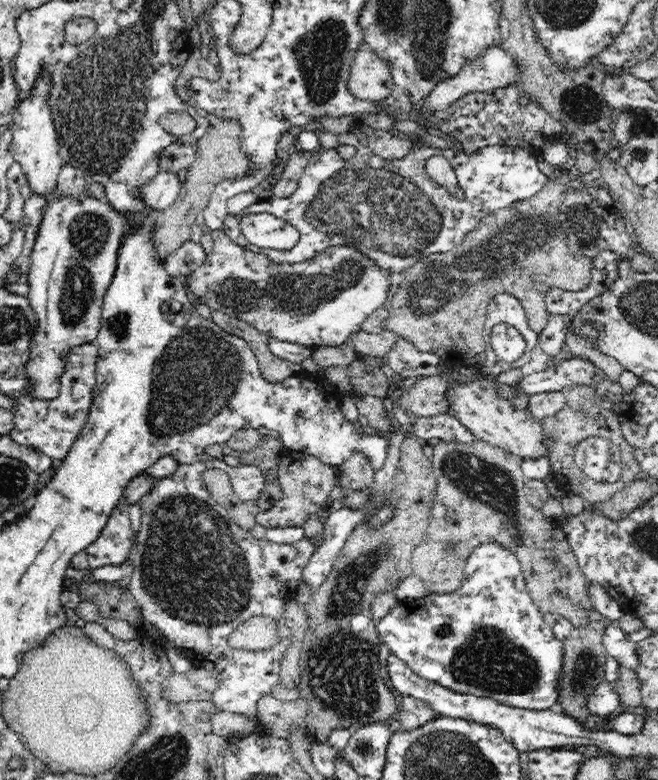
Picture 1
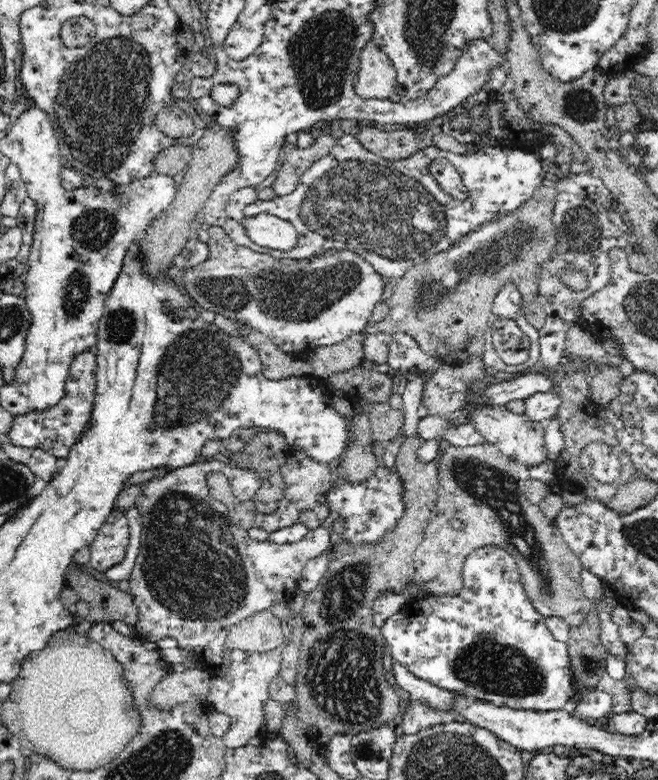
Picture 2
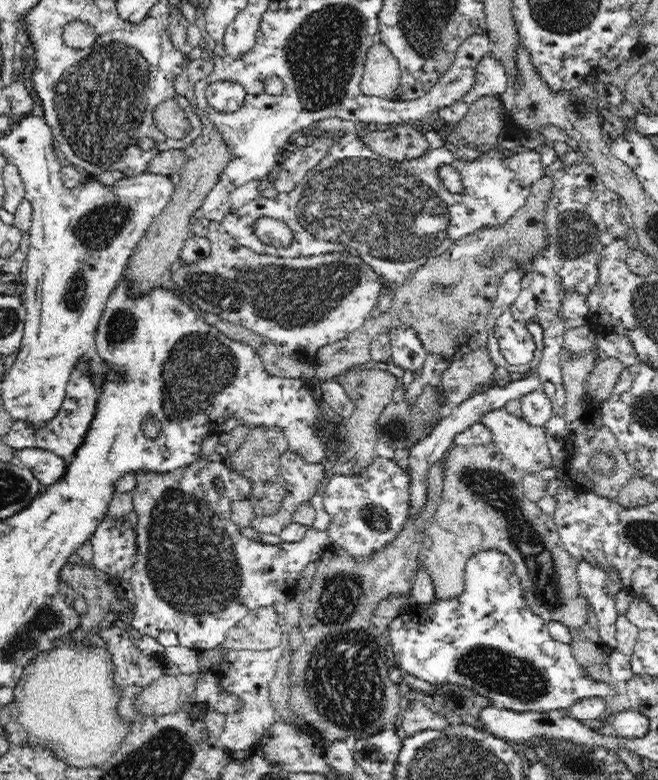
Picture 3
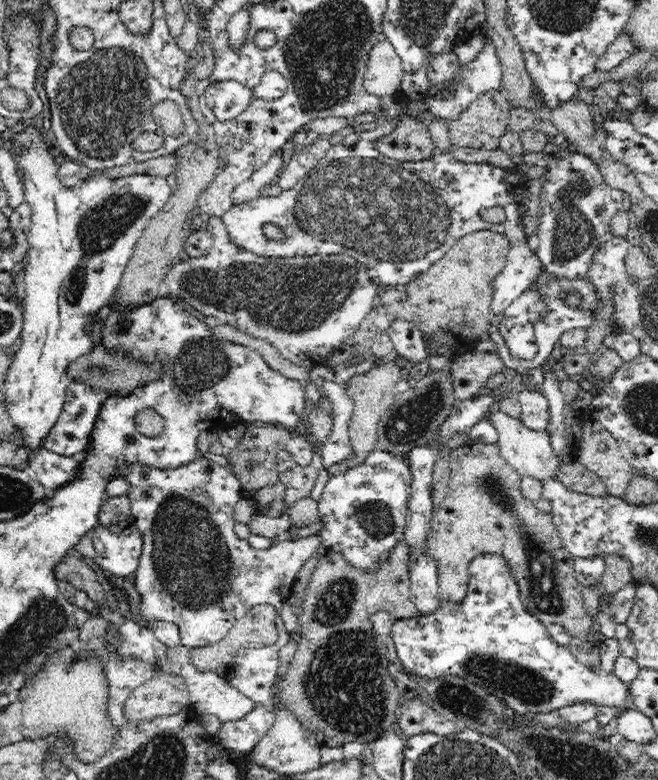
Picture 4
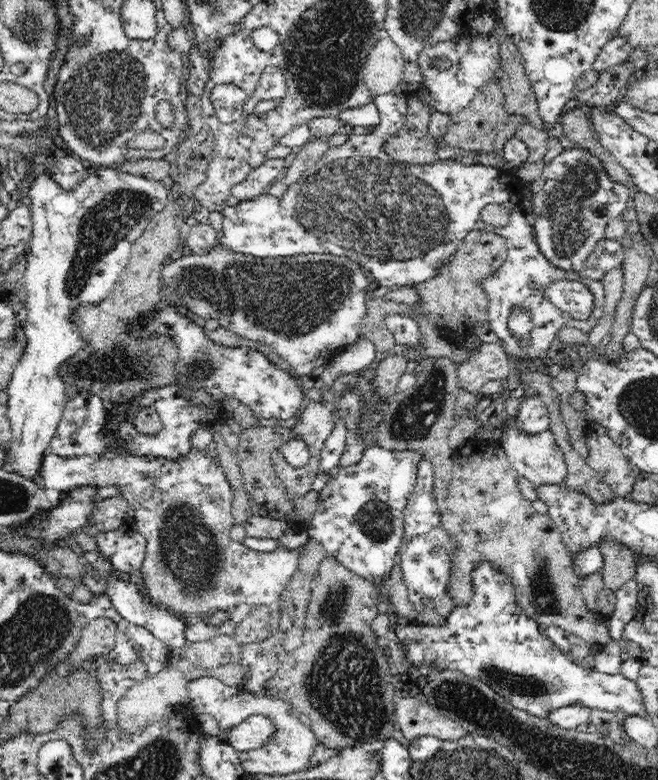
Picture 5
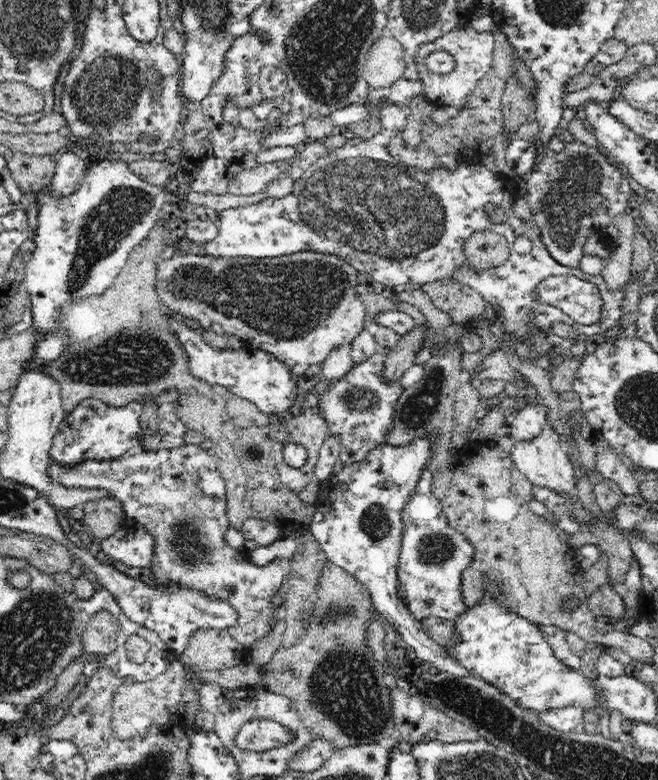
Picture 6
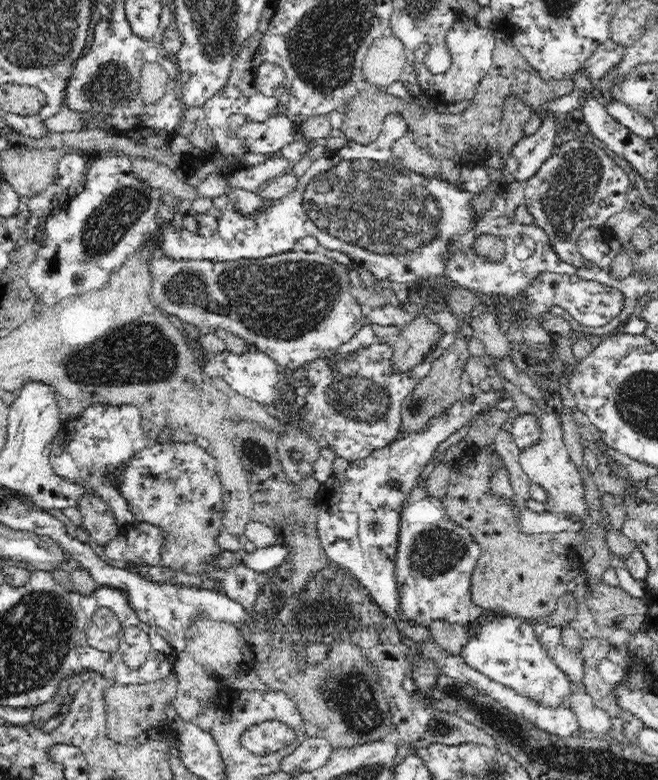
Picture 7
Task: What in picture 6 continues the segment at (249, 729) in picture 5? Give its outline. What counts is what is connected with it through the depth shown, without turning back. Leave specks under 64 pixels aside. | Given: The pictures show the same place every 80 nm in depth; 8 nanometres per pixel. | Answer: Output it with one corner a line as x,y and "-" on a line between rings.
258,718
258,720
245,722
235,738
239,748
264,753
288,744
292,739
292,734
290,729
280,722

